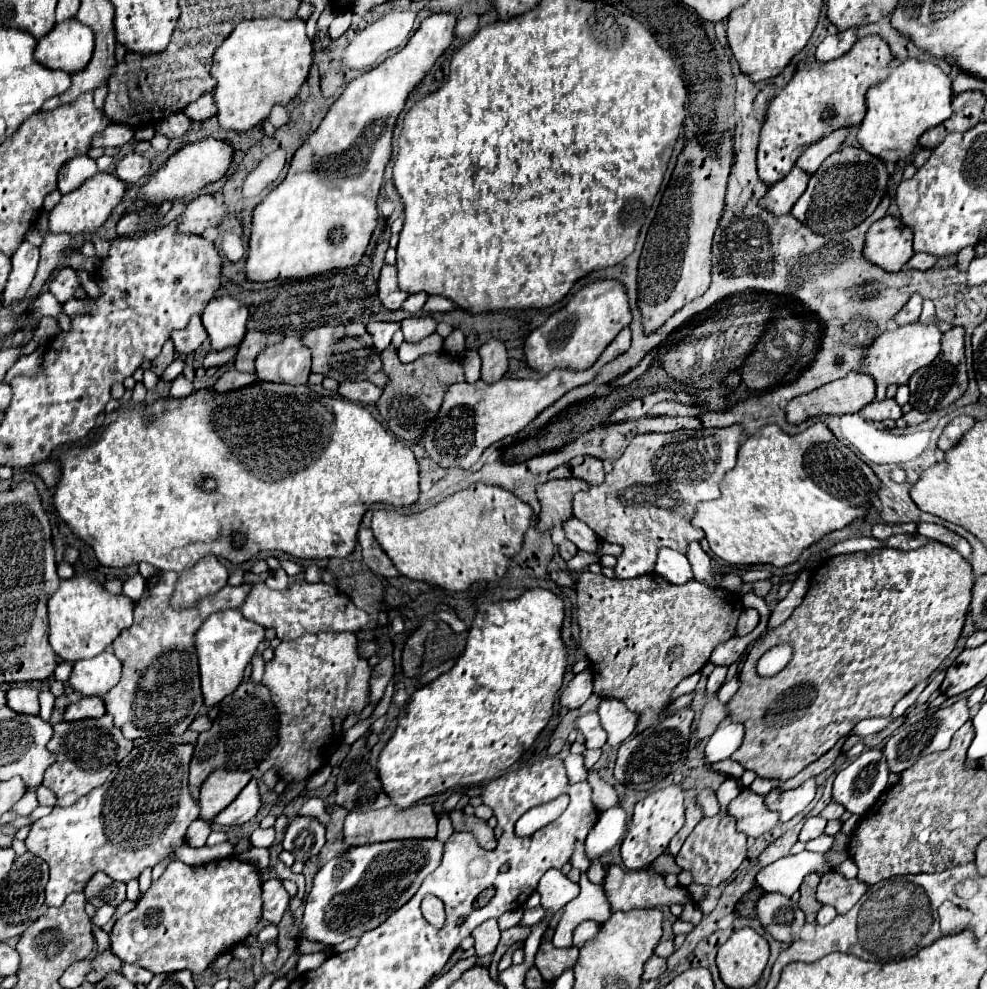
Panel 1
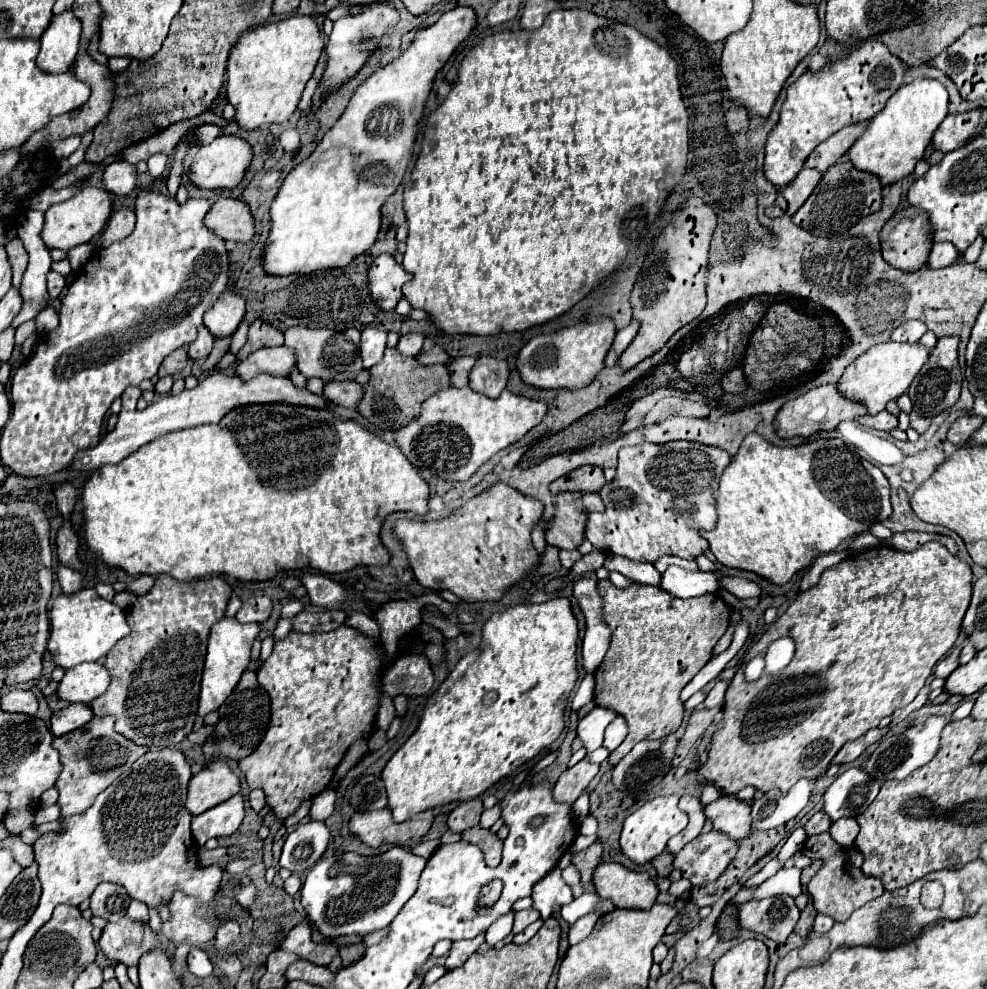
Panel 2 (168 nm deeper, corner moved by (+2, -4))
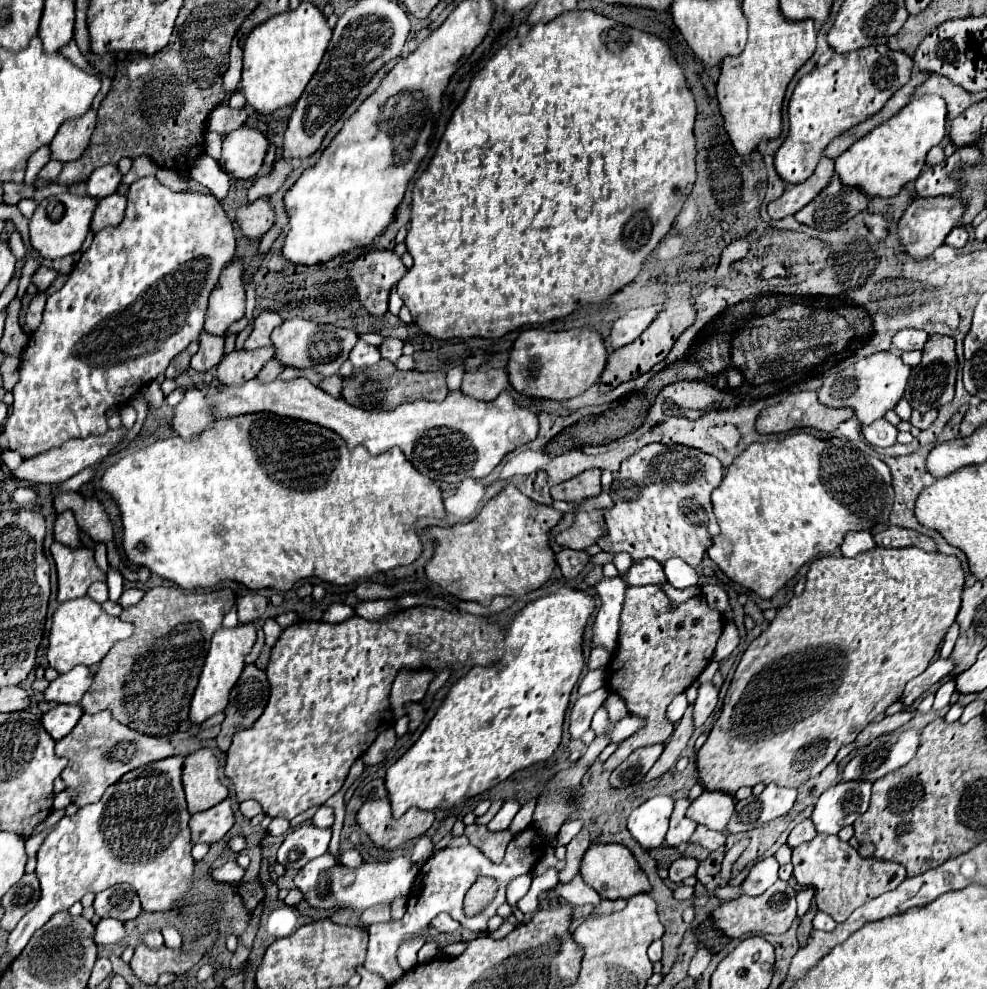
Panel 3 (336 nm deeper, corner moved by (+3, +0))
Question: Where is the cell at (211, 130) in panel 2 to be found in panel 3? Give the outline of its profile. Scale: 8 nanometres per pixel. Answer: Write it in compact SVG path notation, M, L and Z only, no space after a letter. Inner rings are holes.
M228 103L218 105L208 119L208 131L216 131L222 135L228 135L234 129L240 129L248 119L248 113L244 109L232 109Z

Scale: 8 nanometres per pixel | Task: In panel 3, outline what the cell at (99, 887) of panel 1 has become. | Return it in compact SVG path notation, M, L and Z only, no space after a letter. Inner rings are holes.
M114 885L100 891L94 899L94 909L98 917L114 917L120 921L132 921L140 915L140 899L132 885Z

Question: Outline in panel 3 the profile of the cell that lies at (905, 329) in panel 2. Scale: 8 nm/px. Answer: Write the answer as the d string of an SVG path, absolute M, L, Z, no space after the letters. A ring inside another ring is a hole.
M902 329L894 335L892 343L900 351L914 351L914 349L924 349L924 343L928 341L928 333L920 329Z

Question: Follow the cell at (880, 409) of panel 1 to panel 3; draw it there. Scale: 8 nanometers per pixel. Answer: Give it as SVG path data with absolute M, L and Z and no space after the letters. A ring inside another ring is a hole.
M878 419L872 425L862 425L862 435L874 447L892 447L896 443L898 431L886 419Z

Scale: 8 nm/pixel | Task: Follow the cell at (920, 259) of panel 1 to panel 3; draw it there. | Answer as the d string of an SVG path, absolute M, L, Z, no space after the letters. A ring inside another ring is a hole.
M956 227L950 231L950 235L946 237L946 245L952 245L952 247L964 247L968 241L968 229L966 227Z

